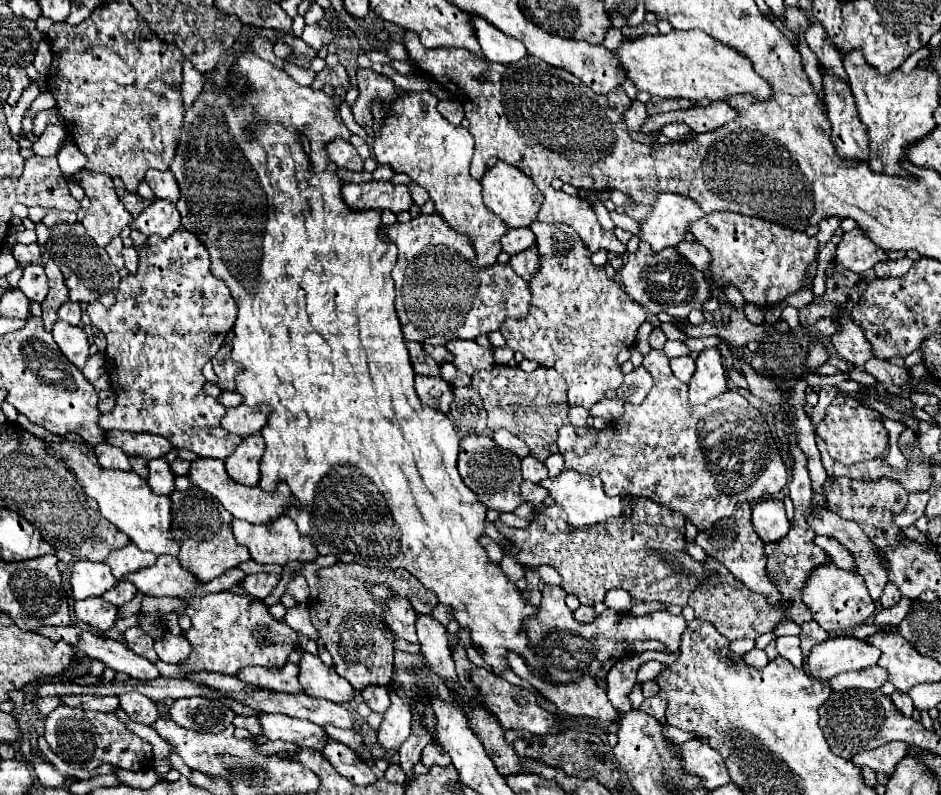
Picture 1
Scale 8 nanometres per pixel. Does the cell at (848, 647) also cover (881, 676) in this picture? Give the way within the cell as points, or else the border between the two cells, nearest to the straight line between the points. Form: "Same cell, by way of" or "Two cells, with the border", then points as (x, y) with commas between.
Two cells, with the border (827, 681), (843, 672), (864, 670), (865, 668), (878, 665)

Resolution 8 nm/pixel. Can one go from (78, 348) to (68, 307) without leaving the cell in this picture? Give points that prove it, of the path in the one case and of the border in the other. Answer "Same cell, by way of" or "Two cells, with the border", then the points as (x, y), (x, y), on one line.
Two cells, with the border (58, 319), (61, 319), (63, 320), (63, 322), (68, 322), (69, 324), (75, 326), (83, 325)

